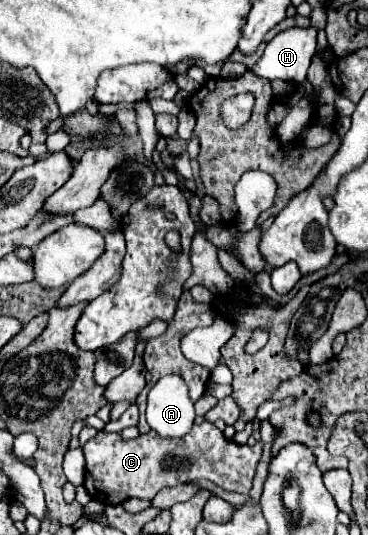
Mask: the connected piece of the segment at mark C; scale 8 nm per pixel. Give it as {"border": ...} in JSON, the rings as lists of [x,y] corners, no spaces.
{"border":[[[204,421],[180,439],[164,439],[156,431],[148,431],[136,439],[124,441],[118,433],[100,431],[84,447],[86,477],[84,487],[92,499],[104,505],[118,505],[130,497],[152,499],[162,487],[208,479],[226,491],[248,495],[256,465],[262,457],[262,441],[256,445],[240,445],[228,439],[214,423]]]}

